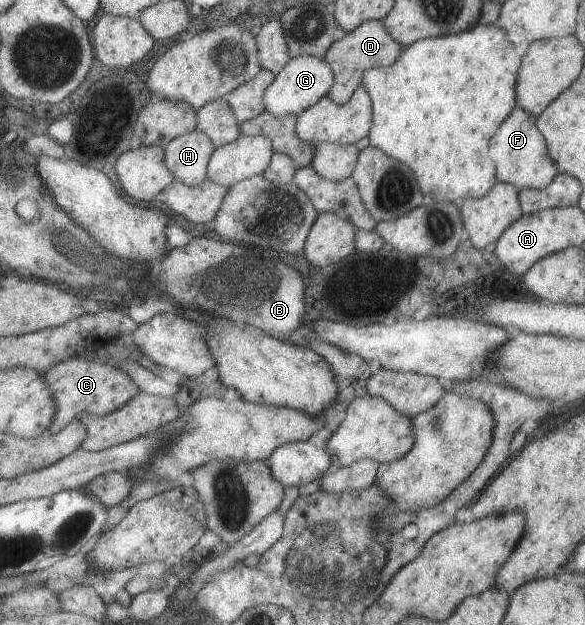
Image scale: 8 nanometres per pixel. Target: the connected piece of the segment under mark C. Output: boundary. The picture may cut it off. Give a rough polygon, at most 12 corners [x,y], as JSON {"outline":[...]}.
{"outline":[[72,357],[44,375],[58,411],[104,417],[140,392],[120,368]]}

